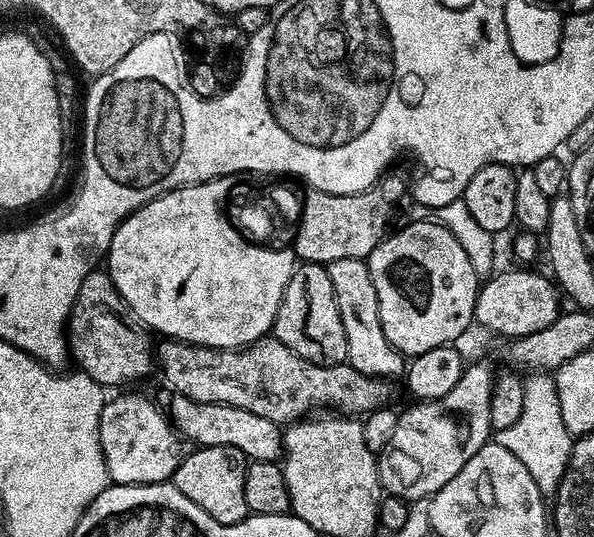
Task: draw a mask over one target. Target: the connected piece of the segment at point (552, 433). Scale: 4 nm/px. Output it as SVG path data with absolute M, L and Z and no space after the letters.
M533 373L528 378L524 380L523 413L519 413L519 421L515 421L511 429L496 432L495 441L503 445L507 453L515 453L515 457L523 461L542 495L553 497L563 481L575 439L569 434L567 425L563 425L563 413L559 413L556 378L549 373Z

